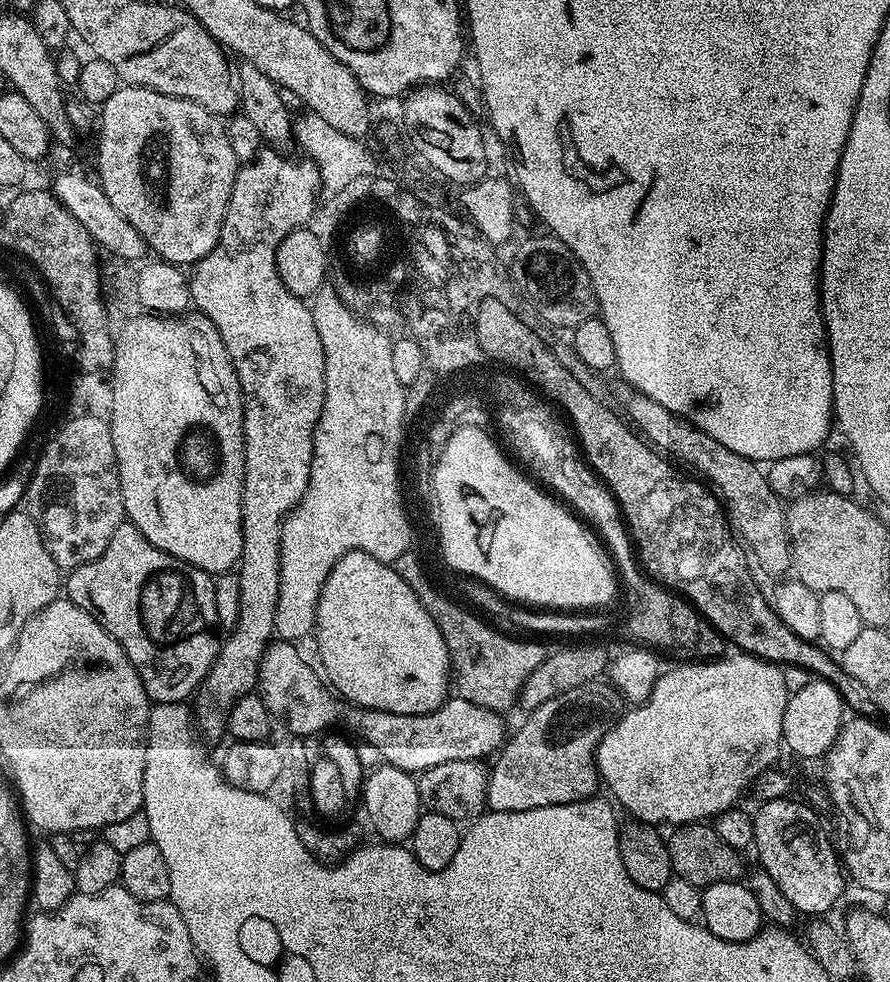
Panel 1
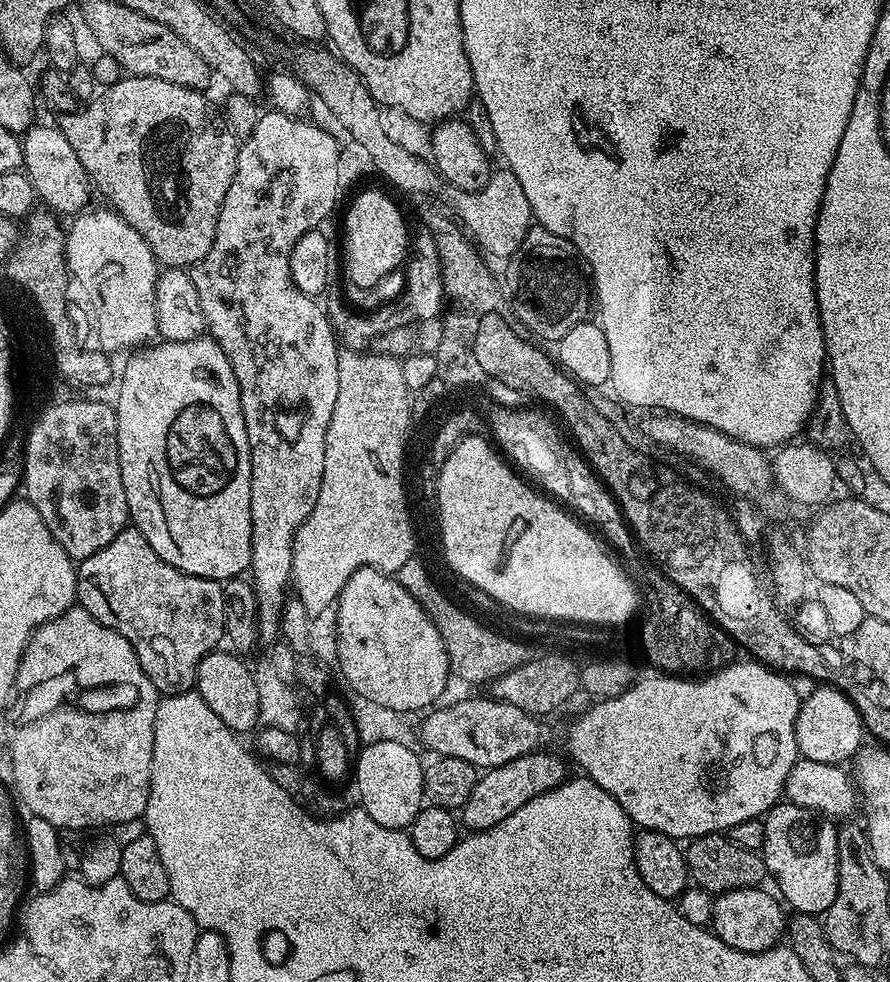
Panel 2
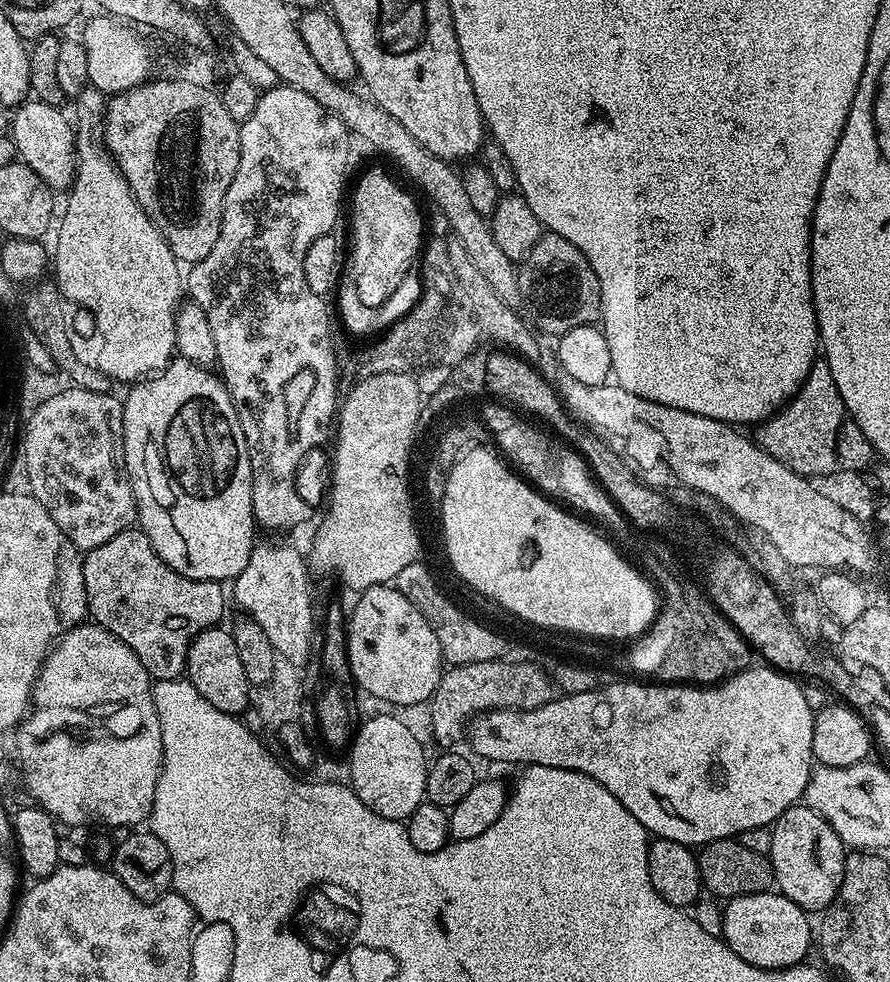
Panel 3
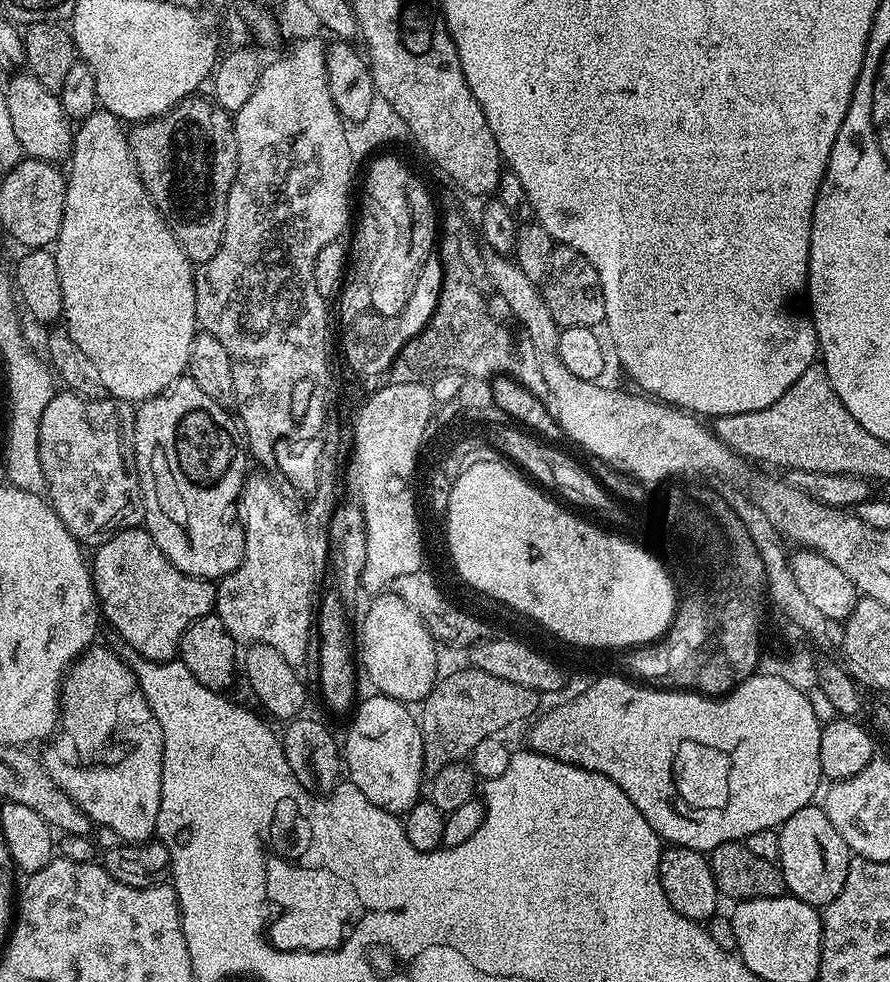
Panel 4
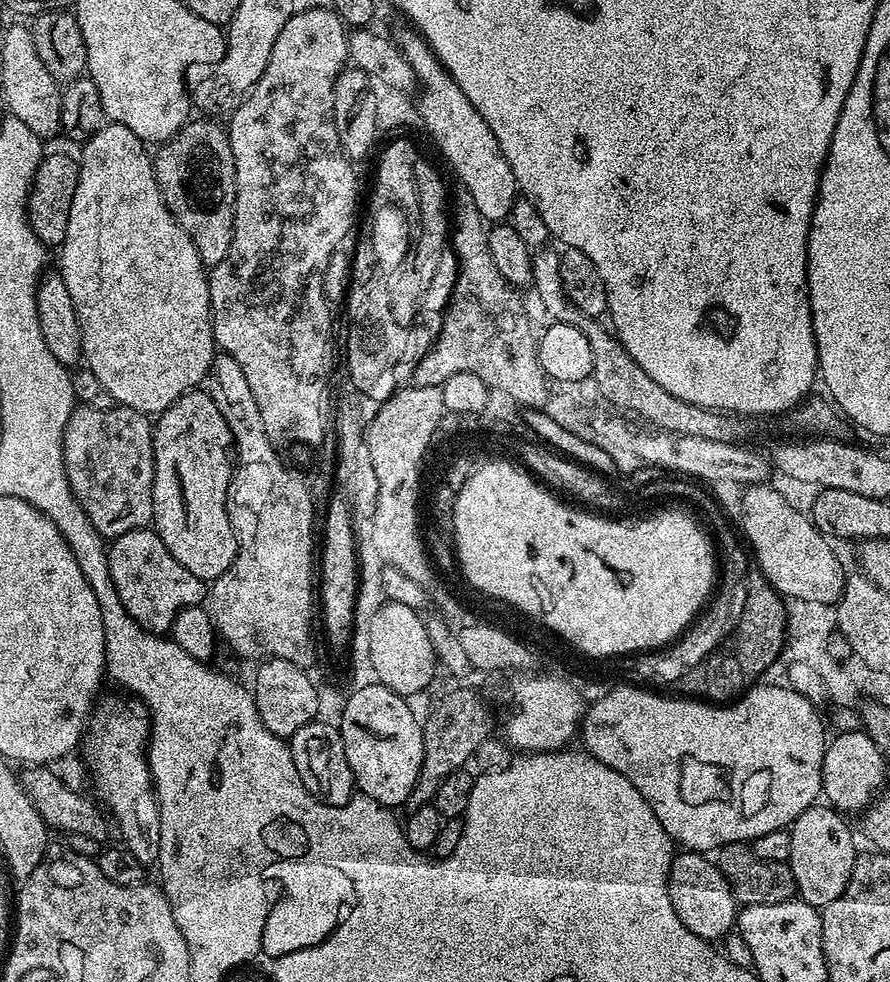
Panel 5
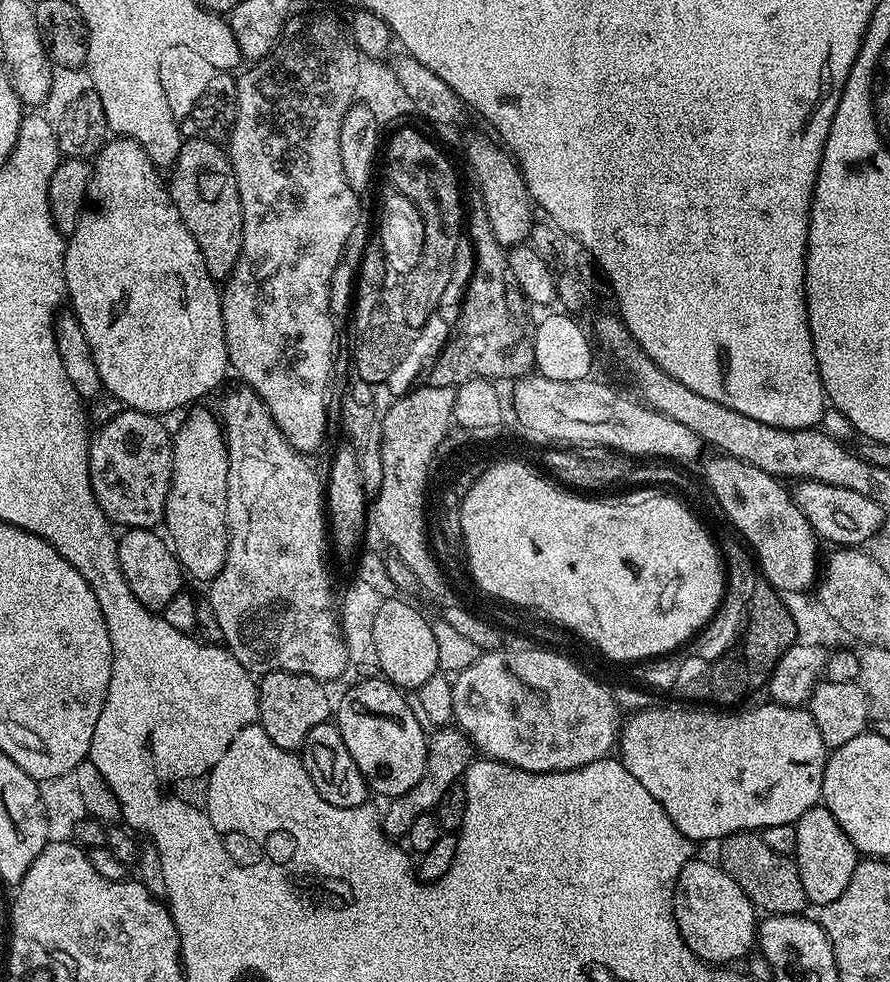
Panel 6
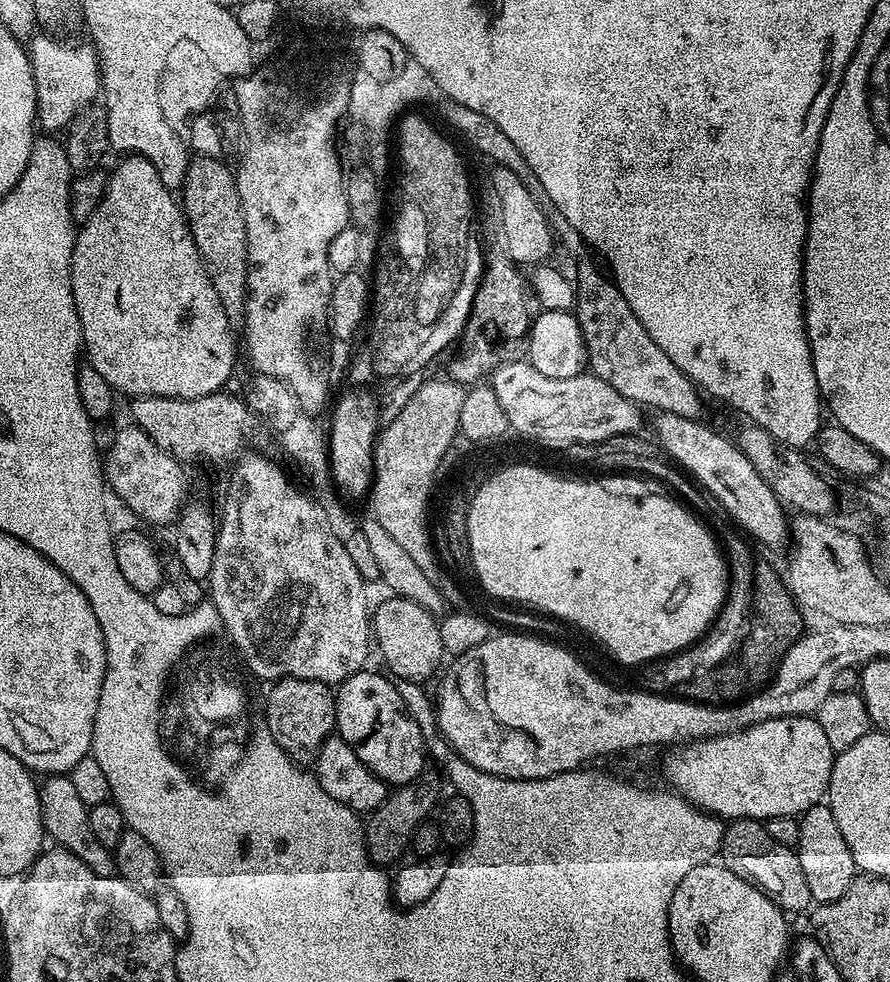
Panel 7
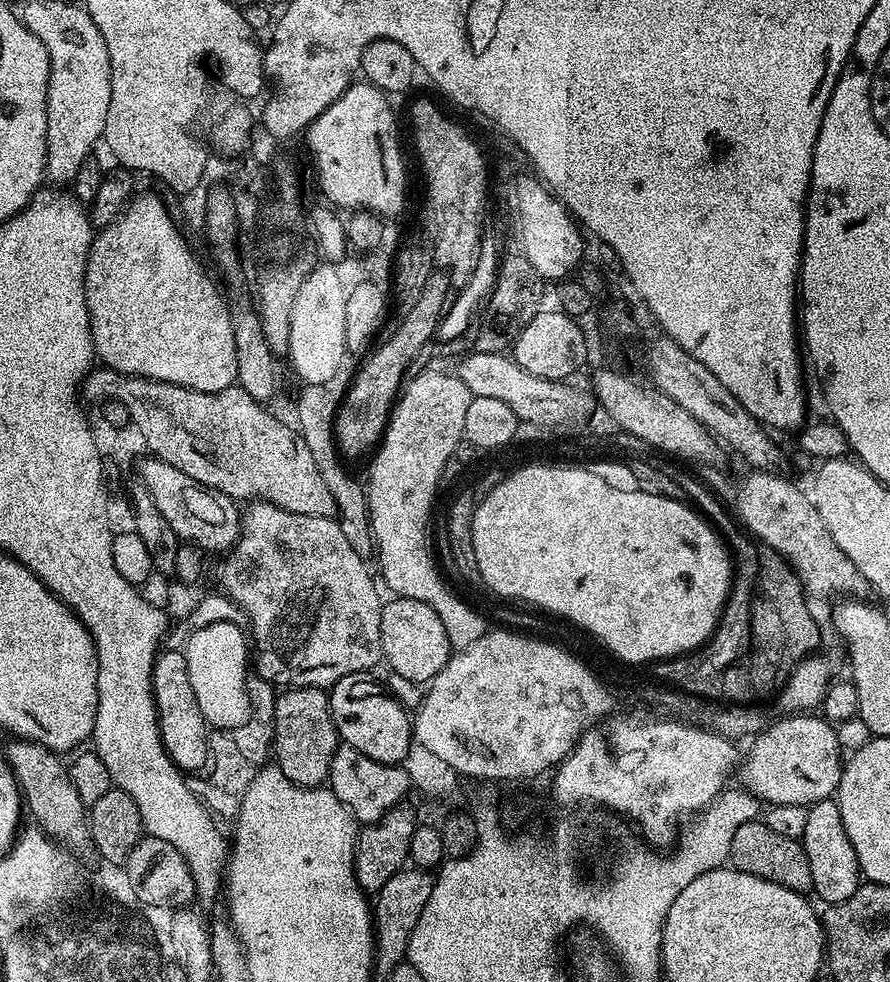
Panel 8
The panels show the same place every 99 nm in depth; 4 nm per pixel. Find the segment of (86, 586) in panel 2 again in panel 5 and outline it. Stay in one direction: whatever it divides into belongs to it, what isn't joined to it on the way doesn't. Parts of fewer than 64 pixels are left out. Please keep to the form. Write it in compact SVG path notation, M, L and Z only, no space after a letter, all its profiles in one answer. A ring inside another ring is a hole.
M151 527L130 530L115 537L108 544L108 565L126 610L134 622L138 622L147 632L171 633L172 624L182 610L205 603L205 581L190 574L190 570L186 570L186 566L182 566L182 562L178 562L170 550L166 550L166 542L162 542L162 538Z

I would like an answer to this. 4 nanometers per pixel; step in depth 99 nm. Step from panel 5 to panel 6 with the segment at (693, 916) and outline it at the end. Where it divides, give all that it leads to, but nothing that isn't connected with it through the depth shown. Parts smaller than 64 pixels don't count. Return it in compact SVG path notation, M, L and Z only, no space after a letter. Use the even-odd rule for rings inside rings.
M693 858L686 866L680 868L679 874L674 877L672 913L676 916L678 930L686 942L686 946L690 946L690 950L694 950L694 954L699 960L706 960L710 964L728 966L733 963L731 960L741 959L743 961L757 943L758 909L752 905L750 898L746 898L742 886L738 886L738 882L734 882L734 878L730 878L730 874L726 874L719 863L712 861L711 864L708 860Z

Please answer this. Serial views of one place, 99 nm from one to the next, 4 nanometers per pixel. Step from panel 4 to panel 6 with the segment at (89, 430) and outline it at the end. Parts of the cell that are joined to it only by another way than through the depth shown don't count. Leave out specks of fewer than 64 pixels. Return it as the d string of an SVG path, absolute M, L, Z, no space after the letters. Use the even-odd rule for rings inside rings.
M125 410L118 418L110 418L91 433L88 441L88 469L94 498L106 514L106 518L121 529L155 529L164 519L164 507L168 497L168 487L172 481L172 436L170 428L163 424L159 415L150 412Z

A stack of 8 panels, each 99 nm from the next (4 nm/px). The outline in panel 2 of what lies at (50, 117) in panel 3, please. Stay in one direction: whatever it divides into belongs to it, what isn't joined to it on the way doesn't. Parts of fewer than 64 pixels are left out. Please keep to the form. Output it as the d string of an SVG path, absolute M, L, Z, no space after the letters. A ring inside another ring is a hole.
M37 123L23 133L24 167L28 180L33 186L39 203L53 213L72 212L79 214L89 207L88 188L90 181L84 174L82 162L78 162L78 154L74 154L74 146L66 142L66 136L59 127Z

